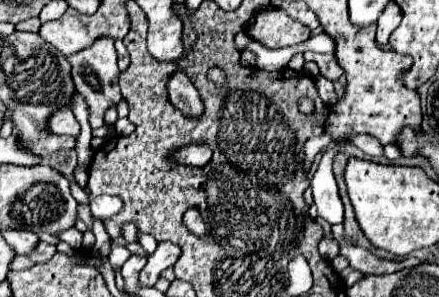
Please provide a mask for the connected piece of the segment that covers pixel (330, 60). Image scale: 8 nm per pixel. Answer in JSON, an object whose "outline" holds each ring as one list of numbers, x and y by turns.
{"outline":[[304,53,305,62,316,61,318,67,320,67,320,75,330,79,330,81,336,81,340,75,344,75,344,71,340,69,338,61,334,55,318,55,318,53]]}

